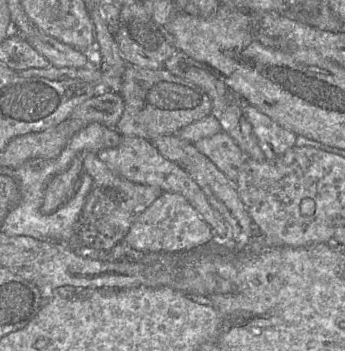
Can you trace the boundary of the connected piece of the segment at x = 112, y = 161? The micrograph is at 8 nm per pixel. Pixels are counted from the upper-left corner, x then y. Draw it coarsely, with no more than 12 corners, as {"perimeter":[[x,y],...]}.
{"perimeter":[[121,136],[96,155],[127,181],[184,196],[233,248],[229,226],[199,185],[151,141]]}

